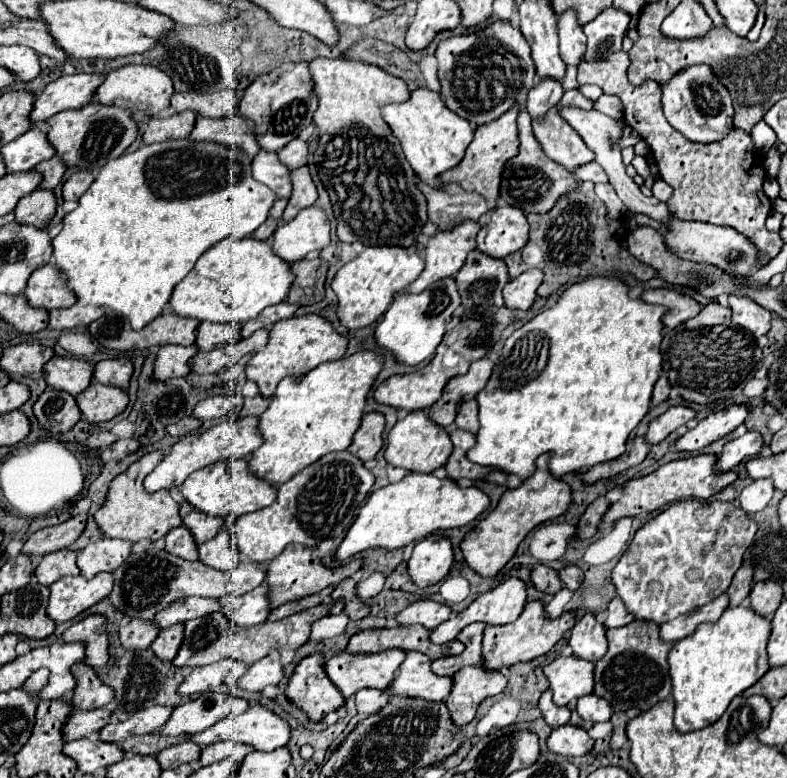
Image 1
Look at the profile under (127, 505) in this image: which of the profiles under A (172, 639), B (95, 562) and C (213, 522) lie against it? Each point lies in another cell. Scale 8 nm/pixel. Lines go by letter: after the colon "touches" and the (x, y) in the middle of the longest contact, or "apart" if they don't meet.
A: apart
B: touches (119, 539)
C: touches (179, 515)

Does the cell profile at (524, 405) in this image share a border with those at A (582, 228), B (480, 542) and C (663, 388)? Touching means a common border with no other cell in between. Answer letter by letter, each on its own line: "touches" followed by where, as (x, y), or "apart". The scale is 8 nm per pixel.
A: touches (600, 276)
B: touches (547, 466)
C: touches (653, 386)

